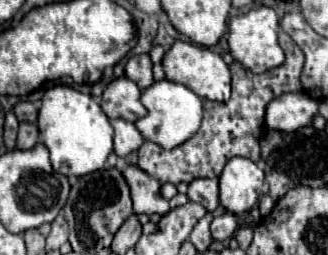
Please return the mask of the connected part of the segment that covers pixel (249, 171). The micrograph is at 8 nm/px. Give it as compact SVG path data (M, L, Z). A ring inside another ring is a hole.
M233 158L219 176L221 206L237 216L247 214L259 200L263 186L263 170L245 158Z

